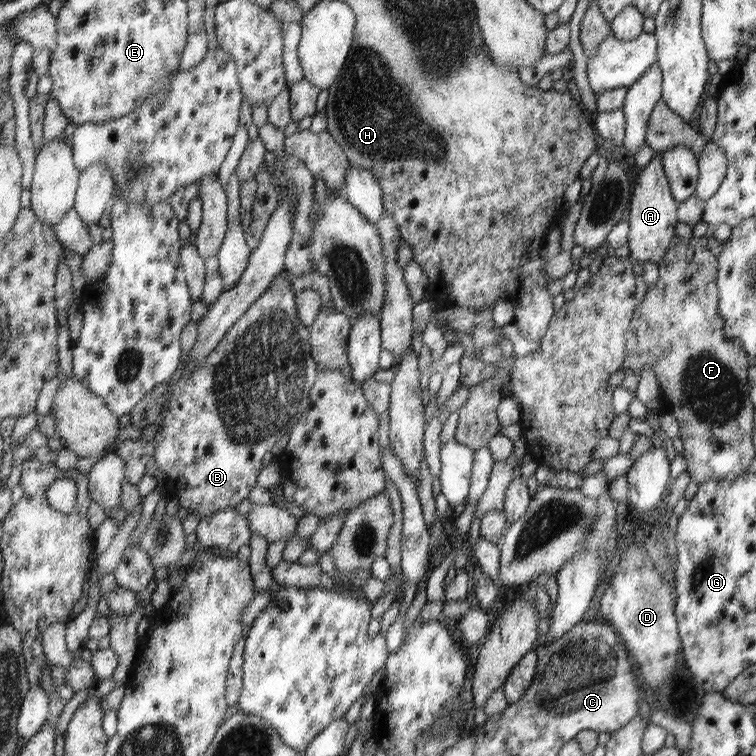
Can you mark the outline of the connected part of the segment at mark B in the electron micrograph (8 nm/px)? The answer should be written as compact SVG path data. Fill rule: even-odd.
M286 269L274 277L270 288L218 342L204 363L188 376L182 373L172 388L171 399L166 402L168 410L162 418L162 429L153 439L125 439L117 445L115 454L125 460L125 478L132 485L138 486L138 481L148 474L146 467L156 464L175 481L180 505L200 517L236 508L238 502L248 498L258 481L260 460L300 420L321 369L309 346L309 328L299 319L296 293L290 285L293 277Z

